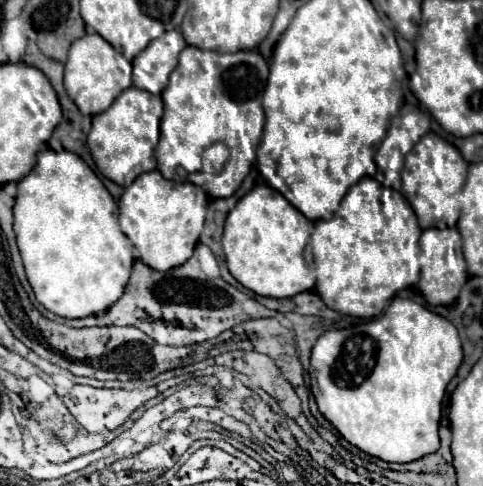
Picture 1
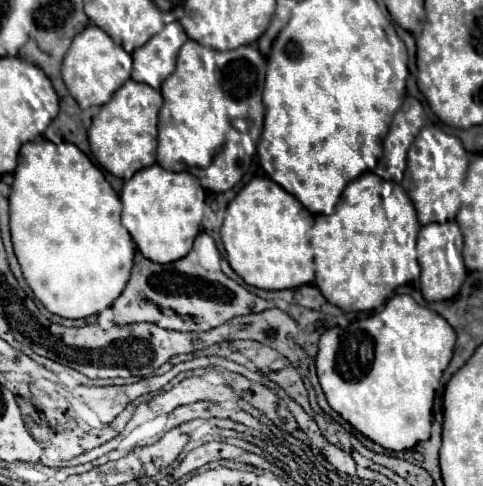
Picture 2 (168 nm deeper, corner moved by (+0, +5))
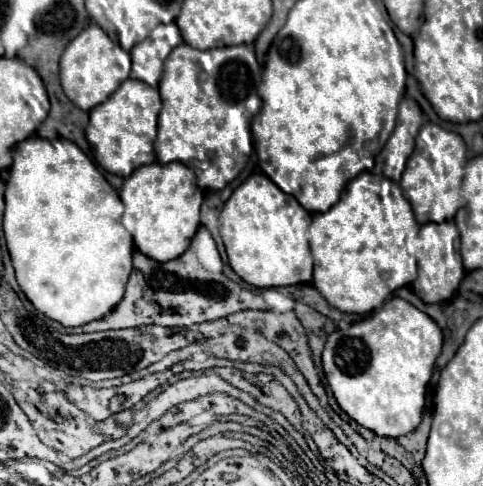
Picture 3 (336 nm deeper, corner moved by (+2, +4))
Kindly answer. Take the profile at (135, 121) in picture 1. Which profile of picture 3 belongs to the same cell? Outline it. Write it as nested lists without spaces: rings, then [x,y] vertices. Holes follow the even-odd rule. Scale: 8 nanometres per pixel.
[[[127,79],[101,105],[91,109],[91,119],[85,129],[87,141],[93,149],[95,161],[109,173],[129,177],[137,167],[155,163],[153,135],[157,133],[157,115],[161,111],[161,97],[155,87],[137,79]]]

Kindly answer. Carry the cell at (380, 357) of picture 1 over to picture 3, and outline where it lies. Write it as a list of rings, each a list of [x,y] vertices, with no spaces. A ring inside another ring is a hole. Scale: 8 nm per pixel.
[[[393,297],[379,311],[371,313],[367,319],[353,323],[347,331],[333,331],[327,337],[321,363],[337,405],[353,421],[357,421],[361,427],[373,431],[379,437],[399,439],[413,433],[421,423],[427,383],[431,381],[431,375],[435,371],[435,361],[441,355],[441,347],[443,333],[439,325],[429,315],[413,307],[409,301]]]

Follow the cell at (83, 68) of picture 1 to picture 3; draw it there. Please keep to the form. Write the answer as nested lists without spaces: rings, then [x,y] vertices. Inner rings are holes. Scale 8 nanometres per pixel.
[[[91,23],[85,27],[63,51],[61,61],[61,87],[65,95],[83,111],[93,109],[99,103],[105,103],[109,95],[129,77],[131,57],[117,43],[113,43],[101,27]]]

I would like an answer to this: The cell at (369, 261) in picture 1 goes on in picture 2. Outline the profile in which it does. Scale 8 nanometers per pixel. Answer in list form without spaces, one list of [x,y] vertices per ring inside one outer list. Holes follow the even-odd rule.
[[[365,172],[357,180],[349,182],[335,206],[335,212],[331,216],[317,216],[309,232],[311,246],[315,250],[315,284],[321,294],[343,312],[377,310],[393,296],[397,286],[414,284],[419,289],[421,268],[415,242],[421,224],[407,192],[395,182],[385,182],[383,178],[381,182],[373,172]]]

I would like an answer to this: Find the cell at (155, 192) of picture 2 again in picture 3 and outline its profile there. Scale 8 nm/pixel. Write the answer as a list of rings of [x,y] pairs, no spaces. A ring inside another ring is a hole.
[[[151,163],[139,167],[129,179],[125,179],[121,187],[121,201],[125,205],[121,223],[133,235],[135,247],[159,263],[181,257],[199,229],[203,190],[197,187],[195,173],[183,163]]]

